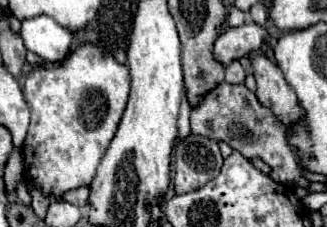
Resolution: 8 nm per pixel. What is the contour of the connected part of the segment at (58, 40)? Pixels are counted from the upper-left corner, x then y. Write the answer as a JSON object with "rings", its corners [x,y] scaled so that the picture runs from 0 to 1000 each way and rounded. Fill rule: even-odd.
{"rings":[[[113,70],[64,97],[76,211],[138,273],[187,273],[223,194],[223,132],[174,106],[150,70]]]}

